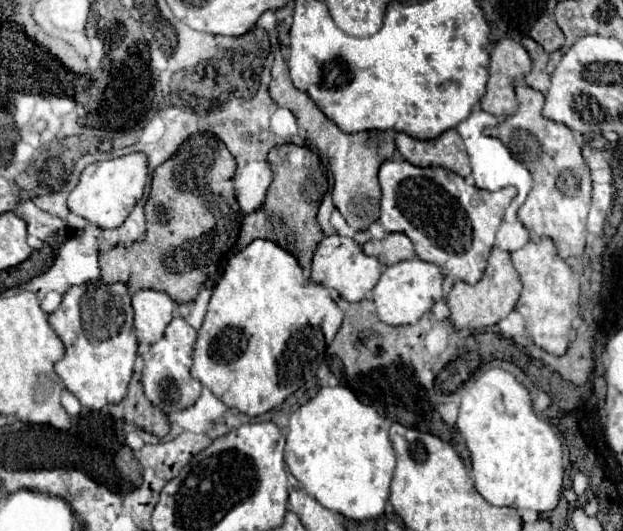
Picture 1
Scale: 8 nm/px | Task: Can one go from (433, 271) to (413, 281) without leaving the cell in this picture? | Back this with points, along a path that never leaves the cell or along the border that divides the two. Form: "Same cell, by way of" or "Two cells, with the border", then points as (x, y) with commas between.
Same cell, by way of (423, 276)

